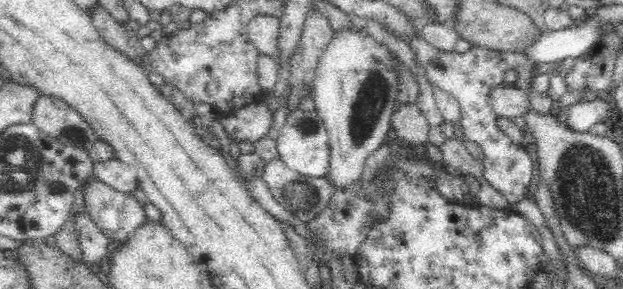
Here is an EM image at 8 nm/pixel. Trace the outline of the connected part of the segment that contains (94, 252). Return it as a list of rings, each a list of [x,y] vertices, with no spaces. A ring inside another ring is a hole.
[[[75,213],[76,217],[76,231],[78,231],[79,245],[81,252],[81,259],[89,266],[100,266],[106,258],[111,255],[108,253],[110,250],[111,238],[108,238],[98,226],[94,224],[94,221],[86,214]]]

